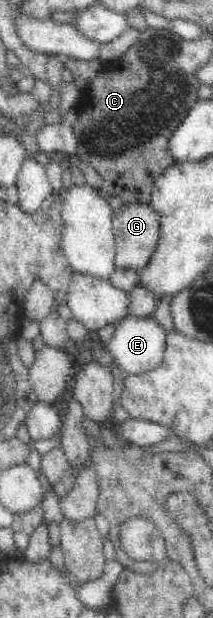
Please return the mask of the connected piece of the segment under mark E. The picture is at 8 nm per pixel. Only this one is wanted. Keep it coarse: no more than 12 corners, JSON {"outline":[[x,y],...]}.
{"outline":[[154,315],[125,317],[106,350],[124,375],[162,362],[166,331]]}

